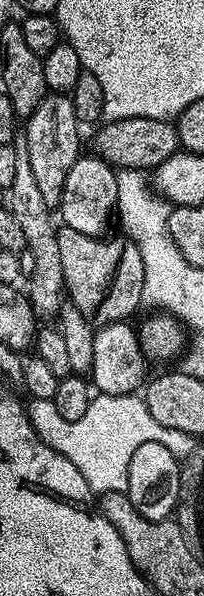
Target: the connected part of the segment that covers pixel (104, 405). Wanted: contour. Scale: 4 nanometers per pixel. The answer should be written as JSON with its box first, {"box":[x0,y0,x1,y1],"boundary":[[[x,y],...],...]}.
{"box":[27,393,181,495],"boundary":[[[98,393],[87,404],[87,412],[79,416],[79,420],[63,420],[59,408],[51,398],[29,398],[27,402],[29,423],[45,443],[55,452],[67,456],[83,480],[92,488],[94,495],[110,494],[111,492],[126,493],[130,489],[129,476],[133,468],[135,452],[145,449],[147,444],[158,442],[171,453],[180,455],[181,443],[178,433],[171,428],[163,428],[151,412],[147,412],[144,397],[131,394]]]}

